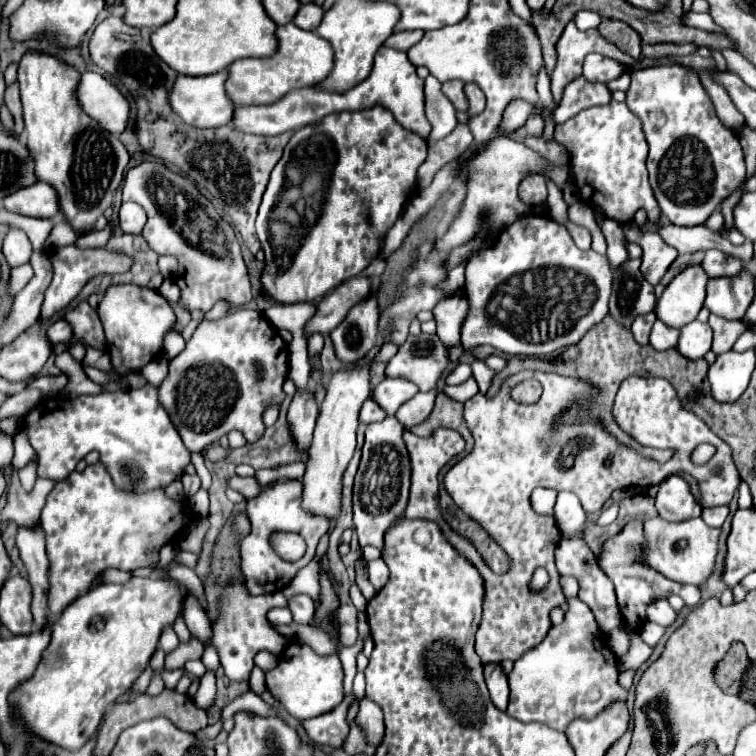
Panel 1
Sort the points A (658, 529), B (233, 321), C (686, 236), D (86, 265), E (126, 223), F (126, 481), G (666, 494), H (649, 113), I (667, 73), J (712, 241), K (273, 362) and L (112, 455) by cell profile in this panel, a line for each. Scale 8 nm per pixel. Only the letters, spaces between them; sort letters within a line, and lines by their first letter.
A
B K
C J
D
E
F L
G
H I

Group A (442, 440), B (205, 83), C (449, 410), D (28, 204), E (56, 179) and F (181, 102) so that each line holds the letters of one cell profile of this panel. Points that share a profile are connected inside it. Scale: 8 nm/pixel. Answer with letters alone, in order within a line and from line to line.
A
B F
C
D
E

